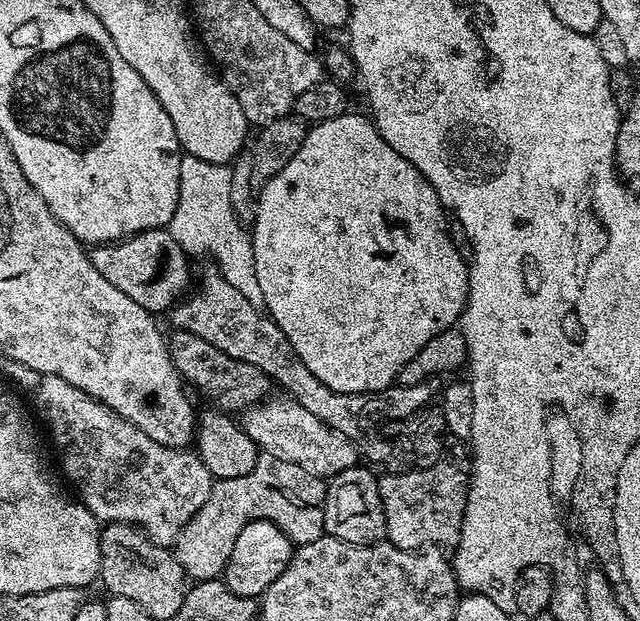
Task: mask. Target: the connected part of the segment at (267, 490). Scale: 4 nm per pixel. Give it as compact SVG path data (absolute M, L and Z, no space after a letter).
M262 452L255 467L239 479L217 479L211 487L211 495L203 507L183 527L175 542L175 556L186 578L194 582L211 581L225 572L225 564L231 559L231 547L239 539L239 531L249 521L274 521L294 546L315 543L326 536L323 507L326 482L303 471L287 459Z

